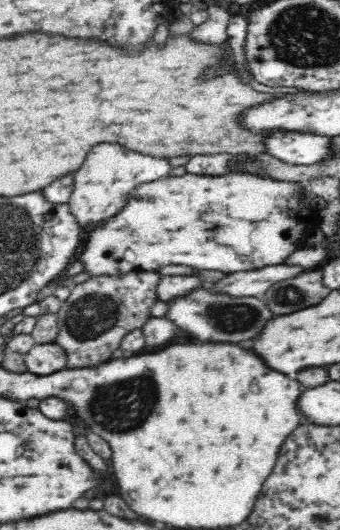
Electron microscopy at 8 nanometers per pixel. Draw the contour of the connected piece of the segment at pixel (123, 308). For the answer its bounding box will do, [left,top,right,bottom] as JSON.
[55,271,161,368]

